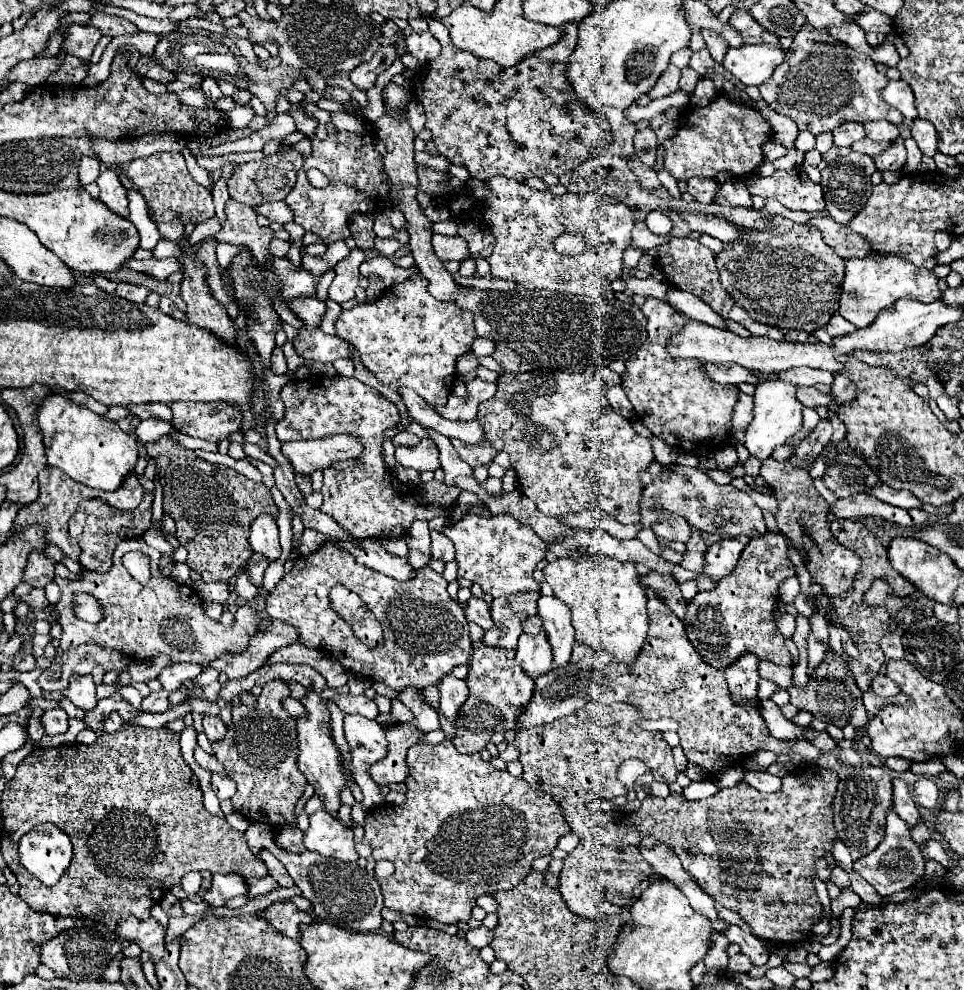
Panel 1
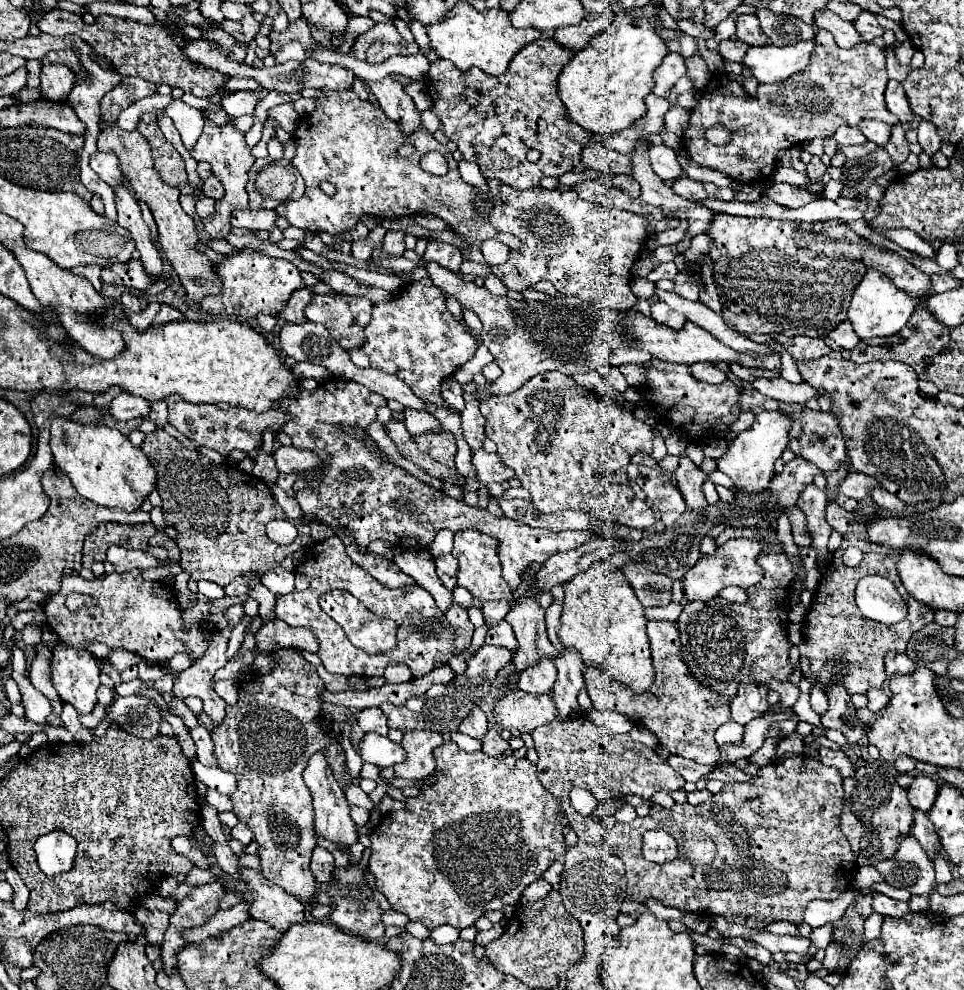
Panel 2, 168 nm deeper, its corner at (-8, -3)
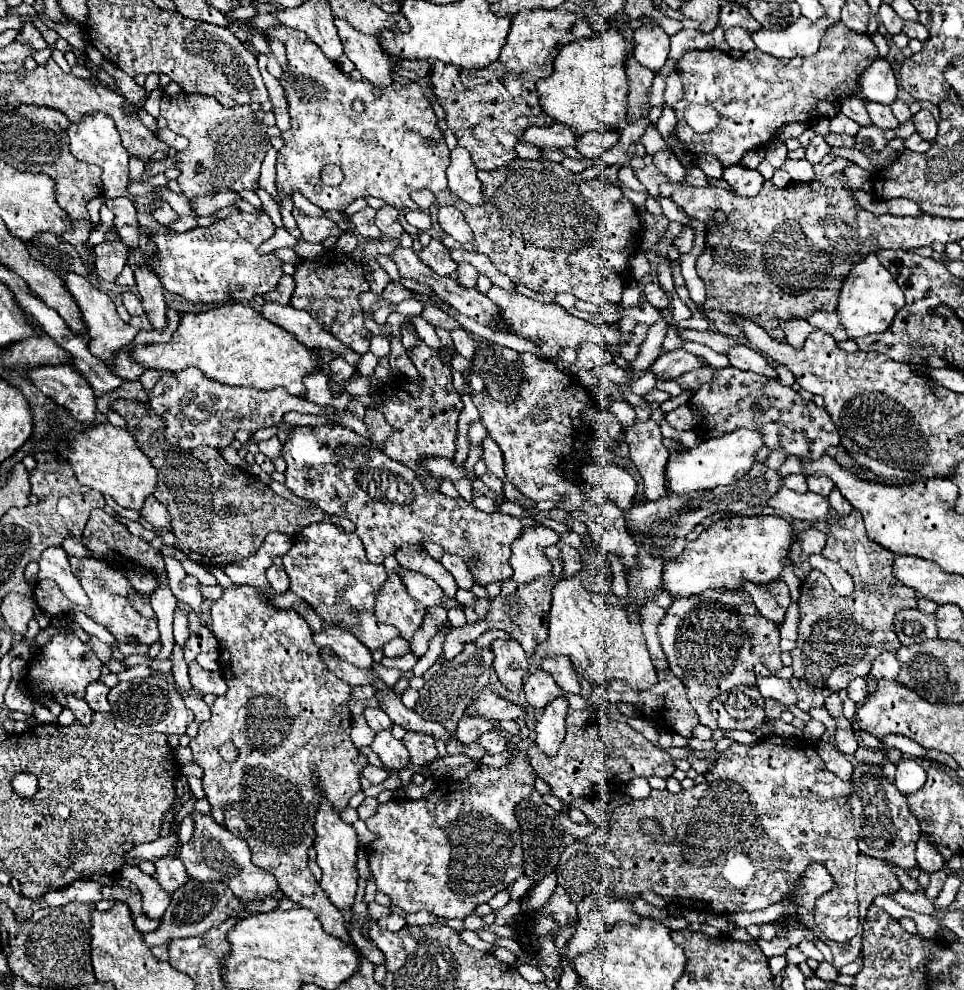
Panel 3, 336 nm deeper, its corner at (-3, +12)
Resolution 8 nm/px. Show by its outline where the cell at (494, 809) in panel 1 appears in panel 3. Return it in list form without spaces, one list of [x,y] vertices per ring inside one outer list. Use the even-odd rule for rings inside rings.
[[[512,754],[508,768],[482,766],[464,780],[438,782],[438,788],[426,798],[400,798],[378,804],[376,814],[366,820],[368,830],[376,836],[370,844],[372,848],[368,848],[368,862],[378,890],[388,894],[394,906],[404,912],[428,910],[442,918],[464,920],[478,904],[488,902],[494,894],[508,888],[518,876],[522,876],[520,824],[516,822],[514,808],[534,790],[534,772],[526,754]]]

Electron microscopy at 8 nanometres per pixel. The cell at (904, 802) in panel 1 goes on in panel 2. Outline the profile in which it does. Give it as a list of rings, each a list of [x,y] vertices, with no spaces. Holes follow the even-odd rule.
[[[915,809],[915,823],[913,823],[913,835],[917,837],[917,841],[921,843],[921,847],[927,851],[929,859],[935,859],[935,855],[939,853],[939,837],[935,833],[933,823],[929,821],[927,813]]]

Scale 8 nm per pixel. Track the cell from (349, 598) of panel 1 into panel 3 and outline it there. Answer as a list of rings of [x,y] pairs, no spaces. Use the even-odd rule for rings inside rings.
[[[392,572],[378,590],[376,616],[380,622],[394,626],[400,632],[400,636],[408,642],[412,640],[414,632],[422,626],[426,608],[414,602],[414,598],[406,592],[406,586],[402,584],[402,576],[398,572]]]

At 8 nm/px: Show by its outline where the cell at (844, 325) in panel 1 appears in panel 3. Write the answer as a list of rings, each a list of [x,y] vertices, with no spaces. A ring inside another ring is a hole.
[[[814,312],[814,314],[808,316],[806,320],[808,320],[812,326],[816,326],[818,330],[832,334],[836,342],[846,340],[846,332],[842,330],[842,324],[840,324],[836,312],[832,312],[832,314],[828,314],[828,312]]]

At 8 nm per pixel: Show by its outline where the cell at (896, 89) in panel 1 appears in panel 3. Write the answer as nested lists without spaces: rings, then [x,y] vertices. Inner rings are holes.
[[[876,58],[866,72],[862,72],[862,80],[858,82],[862,88],[862,96],[872,102],[892,104],[896,100],[898,84],[890,64],[884,58]]]

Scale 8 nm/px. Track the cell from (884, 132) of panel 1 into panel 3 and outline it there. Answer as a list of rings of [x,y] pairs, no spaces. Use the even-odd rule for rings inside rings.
[[[846,96],[846,100],[842,100],[842,104],[840,104],[840,112],[846,114],[848,118],[852,118],[854,122],[858,122],[860,126],[870,126],[872,124],[872,120],[870,120],[870,116],[864,108],[864,100],[860,100],[856,96],[854,98]]]

